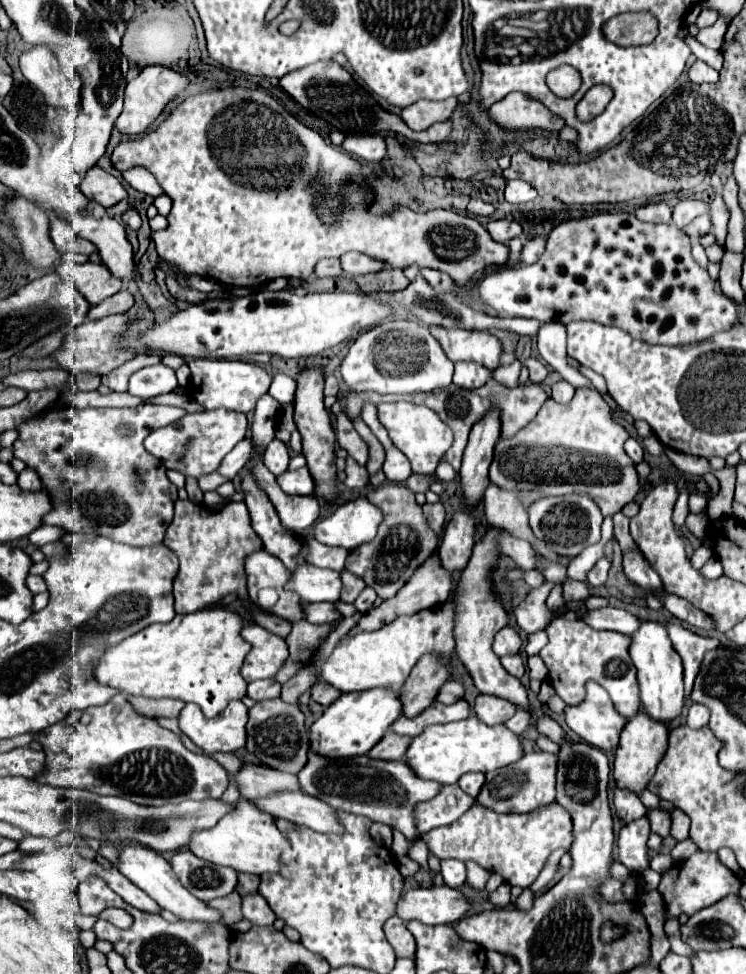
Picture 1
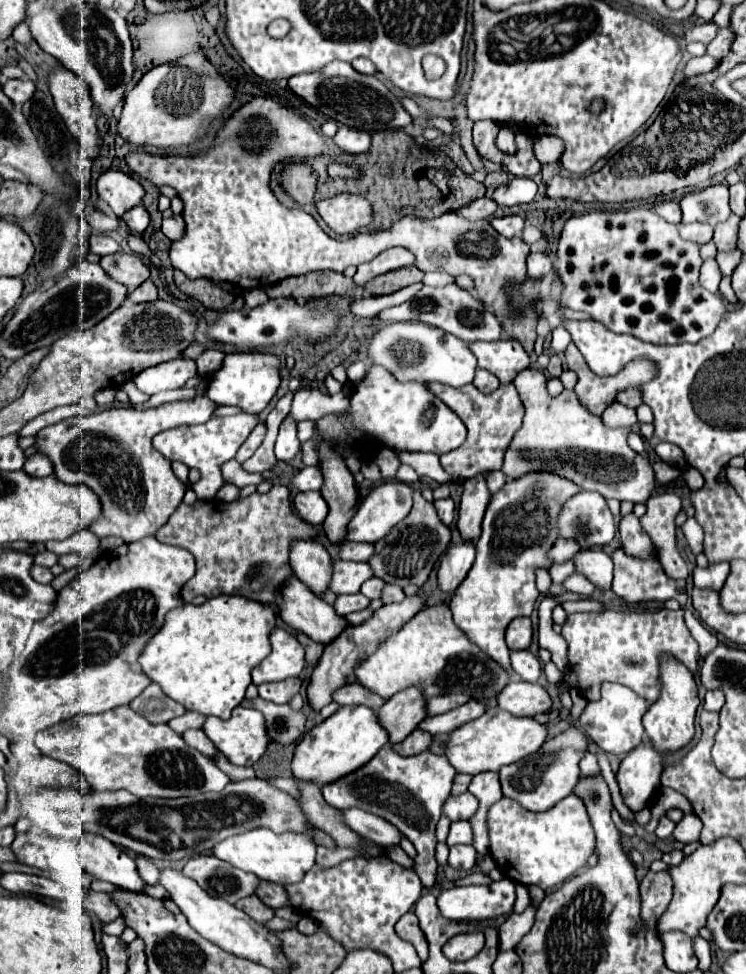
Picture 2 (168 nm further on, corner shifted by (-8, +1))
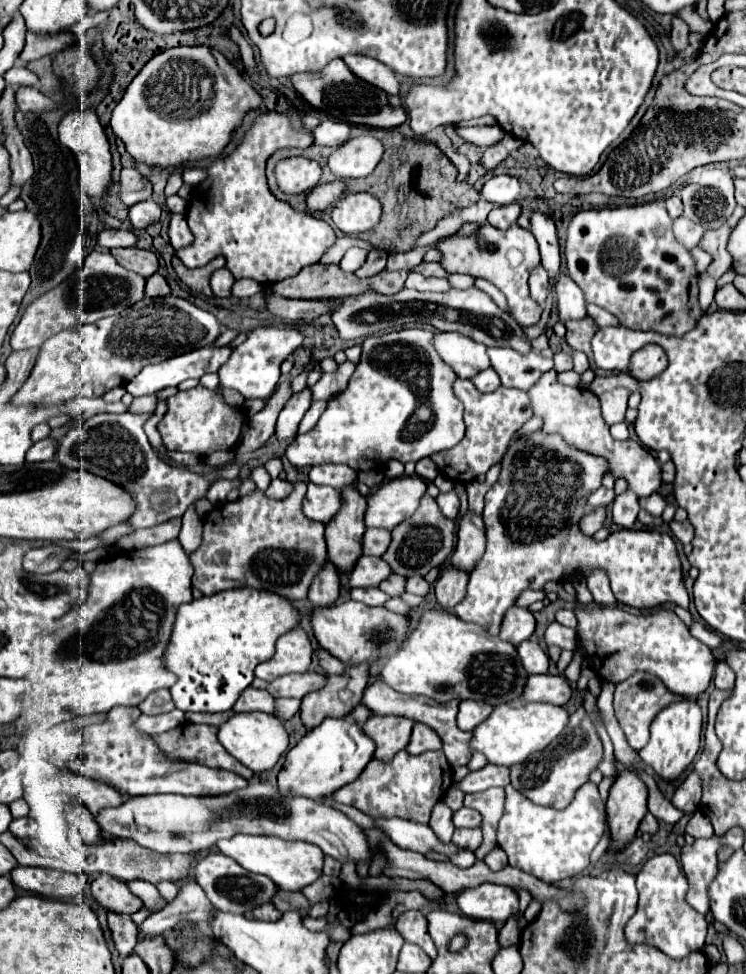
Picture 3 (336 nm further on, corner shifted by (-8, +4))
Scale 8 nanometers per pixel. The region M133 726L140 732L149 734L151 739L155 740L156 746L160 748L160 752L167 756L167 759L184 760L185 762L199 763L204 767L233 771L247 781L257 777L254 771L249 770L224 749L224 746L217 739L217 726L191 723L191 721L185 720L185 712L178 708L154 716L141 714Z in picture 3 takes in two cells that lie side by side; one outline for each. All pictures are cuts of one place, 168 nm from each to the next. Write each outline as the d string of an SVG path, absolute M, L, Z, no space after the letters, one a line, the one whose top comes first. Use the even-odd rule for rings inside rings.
M175 708L168 713L162 713L159 715L149 716L141 714L137 722L133 723L133 726L144 734L159 734L167 731L173 727L180 725L185 720L185 712Z
M184 720L180 725L173 727L163 733L151 734L151 739L155 740L156 746L160 748L160 752L163 752L167 759L170 760L184 760L185 762L199 763L204 767L211 767L214 769L224 769L227 771L233 771L236 775L240 775L247 781L256 778L257 775L254 771L249 770L243 763L240 763L238 759L228 753L224 746L217 739L218 727L208 724L196 724L191 721Z

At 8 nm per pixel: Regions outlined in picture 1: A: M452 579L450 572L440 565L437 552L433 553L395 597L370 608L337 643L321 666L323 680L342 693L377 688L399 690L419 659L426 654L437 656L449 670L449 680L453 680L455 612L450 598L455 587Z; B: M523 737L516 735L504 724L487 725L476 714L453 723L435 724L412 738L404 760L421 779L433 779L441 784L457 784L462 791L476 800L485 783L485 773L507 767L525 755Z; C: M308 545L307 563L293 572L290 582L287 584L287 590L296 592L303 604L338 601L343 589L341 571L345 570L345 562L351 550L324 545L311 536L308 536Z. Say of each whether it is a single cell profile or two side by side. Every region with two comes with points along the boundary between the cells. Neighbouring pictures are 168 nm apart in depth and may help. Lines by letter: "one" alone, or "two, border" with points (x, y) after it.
A: two, border (449, 600), (423, 608), (411, 615), (398, 616), (376, 630), (348, 634)
B: two, border (484, 773), (481, 771), (466, 772), (457, 783)
C: two, border (307, 563), (324, 568), (340, 572)

